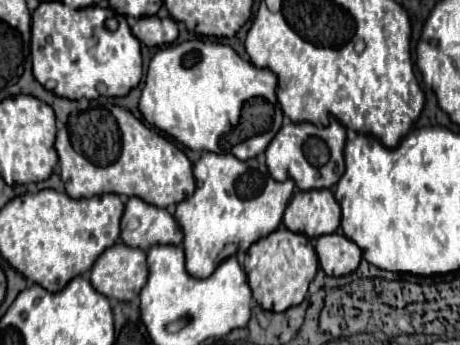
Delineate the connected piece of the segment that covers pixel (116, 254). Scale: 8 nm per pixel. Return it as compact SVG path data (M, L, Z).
M115 243L111 249L105 249L91 269L91 285L105 297L115 297L119 301L133 301L147 281L147 261L145 251L129 247L125 243Z

